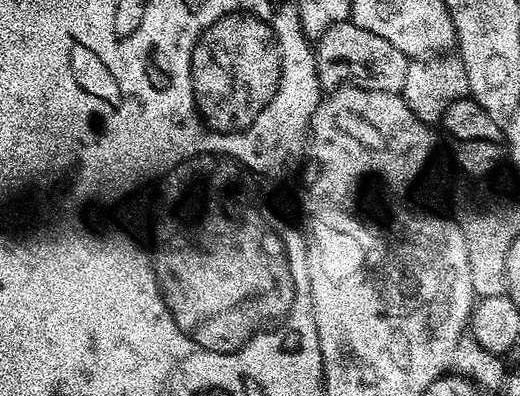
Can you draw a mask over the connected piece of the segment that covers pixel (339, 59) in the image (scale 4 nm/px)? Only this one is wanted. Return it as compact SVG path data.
M350 19L326 27L324 32L315 38L314 52L321 62L329 61L338 72L348 76L345 78L350 79L351 84L358 85L361 89L400 93L406 83L406 71L410 58L402 51L398 51L398 47L394 47L394 43L386 43L386 39L382 39L382 35L374 35L374 31L366 31L366 27L358 27Z

